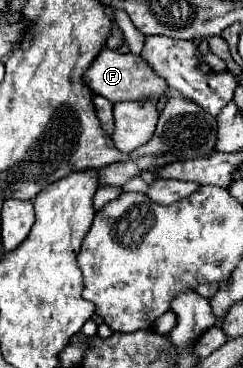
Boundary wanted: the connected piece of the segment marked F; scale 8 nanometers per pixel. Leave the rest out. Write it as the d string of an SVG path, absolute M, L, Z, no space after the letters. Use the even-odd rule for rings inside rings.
M109 47L101 49L101 53L95 57L95 61L91 63L91 67L83 77L91 93L101 95L113 103L129 101L129 99L155 99L163 95L163 91L167 89L167 83L139 55L133 55L133 53L125 55Z

